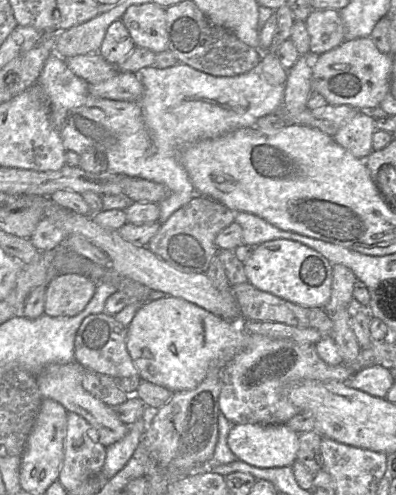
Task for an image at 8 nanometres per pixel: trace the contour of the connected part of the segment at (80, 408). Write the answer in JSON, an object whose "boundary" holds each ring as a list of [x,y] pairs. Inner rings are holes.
{"boundary":[[[76,360],[67,364],[47,365],[38,375],[37,384],[43,399],[49,398],[62,404],[68,412],[82,416],[98,433],[99,442],[107,447],[122,439],[128,425],[123,423],[113,408],[86,391],[82,385],[85,368]]]}

